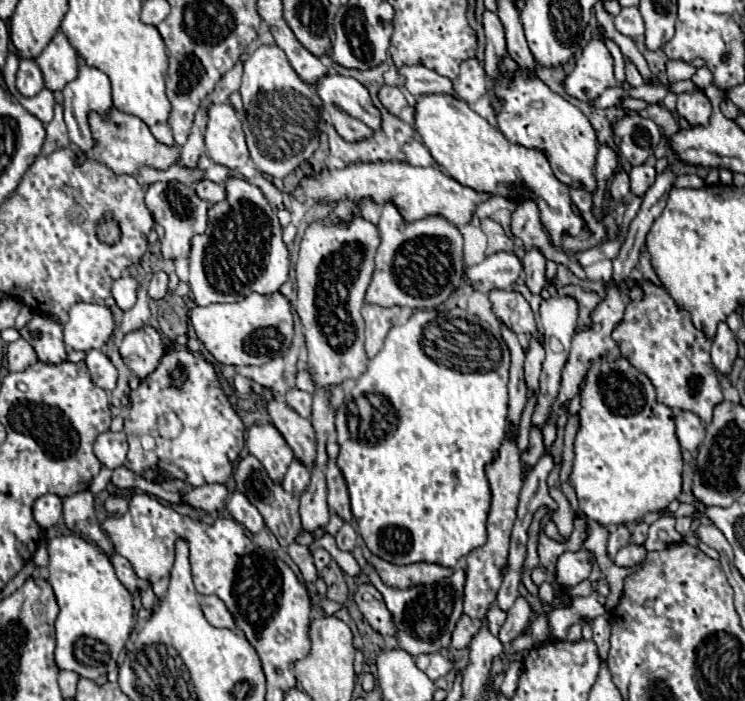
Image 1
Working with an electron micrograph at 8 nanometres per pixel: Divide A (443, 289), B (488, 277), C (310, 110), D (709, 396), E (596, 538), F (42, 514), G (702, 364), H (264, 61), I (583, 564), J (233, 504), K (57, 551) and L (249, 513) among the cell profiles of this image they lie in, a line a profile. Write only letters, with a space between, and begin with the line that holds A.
A
B
C H
D G
E
F
I
J L
K

